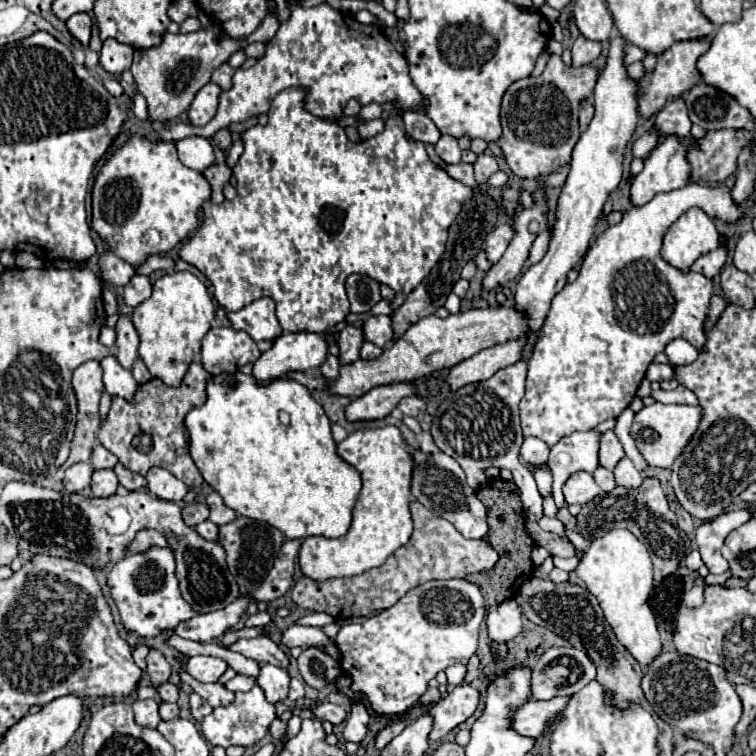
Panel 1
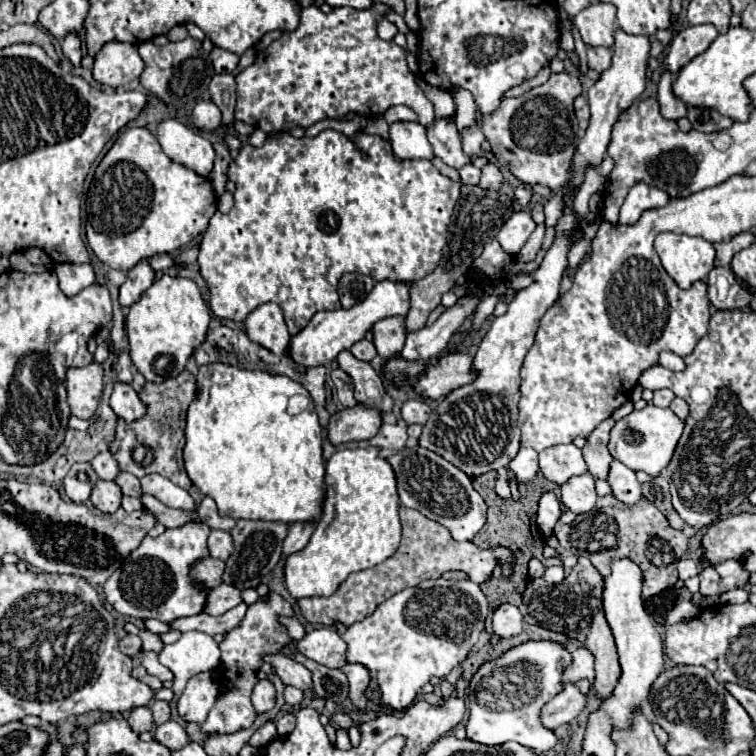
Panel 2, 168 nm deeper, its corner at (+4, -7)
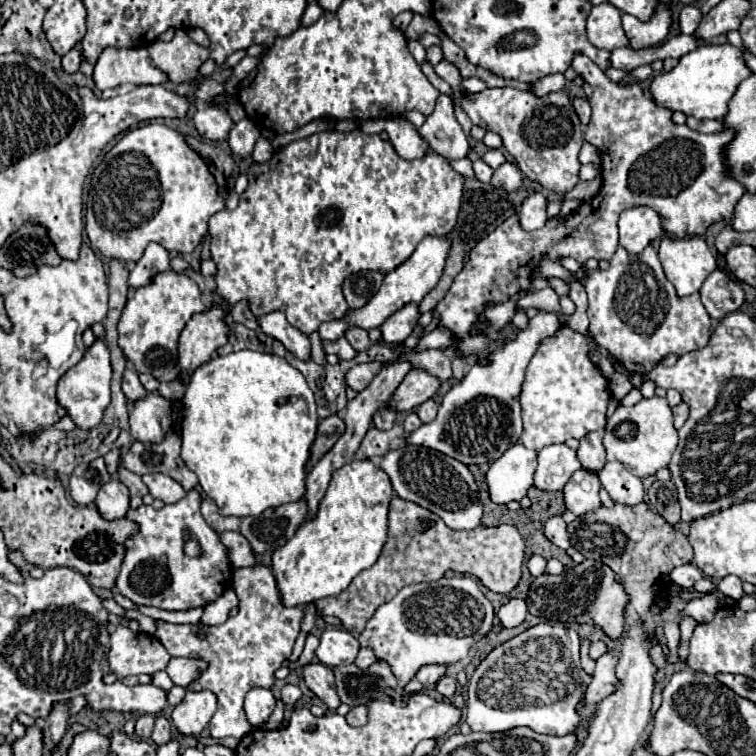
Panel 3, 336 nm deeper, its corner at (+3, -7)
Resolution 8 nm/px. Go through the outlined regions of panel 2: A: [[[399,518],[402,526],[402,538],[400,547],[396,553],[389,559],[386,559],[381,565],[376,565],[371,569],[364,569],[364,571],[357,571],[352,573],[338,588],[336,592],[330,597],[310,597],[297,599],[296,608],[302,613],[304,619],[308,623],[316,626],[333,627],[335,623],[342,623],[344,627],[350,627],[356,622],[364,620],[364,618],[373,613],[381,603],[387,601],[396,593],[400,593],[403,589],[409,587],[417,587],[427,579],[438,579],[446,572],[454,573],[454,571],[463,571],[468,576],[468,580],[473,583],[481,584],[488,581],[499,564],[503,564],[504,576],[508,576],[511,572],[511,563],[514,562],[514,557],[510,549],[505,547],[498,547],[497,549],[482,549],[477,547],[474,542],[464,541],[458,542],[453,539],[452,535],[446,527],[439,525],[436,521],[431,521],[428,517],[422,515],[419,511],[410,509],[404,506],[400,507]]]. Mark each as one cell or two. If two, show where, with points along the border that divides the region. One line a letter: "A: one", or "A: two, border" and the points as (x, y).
A: one

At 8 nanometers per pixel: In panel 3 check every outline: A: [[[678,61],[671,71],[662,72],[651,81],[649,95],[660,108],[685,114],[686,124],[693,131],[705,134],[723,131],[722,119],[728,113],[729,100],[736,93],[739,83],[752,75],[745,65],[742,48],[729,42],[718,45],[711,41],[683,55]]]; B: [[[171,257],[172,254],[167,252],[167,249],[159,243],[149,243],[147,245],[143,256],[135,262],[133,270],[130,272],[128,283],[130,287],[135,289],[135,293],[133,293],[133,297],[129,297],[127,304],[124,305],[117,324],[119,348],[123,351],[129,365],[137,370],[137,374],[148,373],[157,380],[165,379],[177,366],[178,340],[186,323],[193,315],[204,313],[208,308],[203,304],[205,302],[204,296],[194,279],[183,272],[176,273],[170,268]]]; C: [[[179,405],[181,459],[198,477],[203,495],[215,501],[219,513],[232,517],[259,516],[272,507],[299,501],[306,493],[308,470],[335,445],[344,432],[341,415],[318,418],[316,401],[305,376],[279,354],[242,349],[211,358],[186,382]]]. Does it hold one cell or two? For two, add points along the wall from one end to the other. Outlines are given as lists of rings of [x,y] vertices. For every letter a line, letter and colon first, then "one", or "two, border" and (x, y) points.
A: two, border (686, 116), (692, 115), (700, 119), (721, 120)
B: two, border (169, 268), (157, 272), (147, 284), (135, 289)
C: two, border (320, 419), (304, 464), (308, 469)

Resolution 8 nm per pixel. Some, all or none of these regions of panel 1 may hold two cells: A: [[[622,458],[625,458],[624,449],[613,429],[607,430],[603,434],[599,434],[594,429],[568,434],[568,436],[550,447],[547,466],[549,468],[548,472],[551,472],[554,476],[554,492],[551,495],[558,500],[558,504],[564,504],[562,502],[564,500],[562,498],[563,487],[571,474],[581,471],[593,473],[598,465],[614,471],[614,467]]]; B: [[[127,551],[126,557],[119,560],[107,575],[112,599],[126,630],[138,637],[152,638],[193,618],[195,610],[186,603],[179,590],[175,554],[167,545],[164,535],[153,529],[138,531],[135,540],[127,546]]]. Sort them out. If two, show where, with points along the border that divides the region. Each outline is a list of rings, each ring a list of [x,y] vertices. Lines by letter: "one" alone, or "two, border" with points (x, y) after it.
A: two, border (600, 434), (597, 451), (599, 464)
B: two, border (166, 545), (151, 545), (143, 552), (128, 552)

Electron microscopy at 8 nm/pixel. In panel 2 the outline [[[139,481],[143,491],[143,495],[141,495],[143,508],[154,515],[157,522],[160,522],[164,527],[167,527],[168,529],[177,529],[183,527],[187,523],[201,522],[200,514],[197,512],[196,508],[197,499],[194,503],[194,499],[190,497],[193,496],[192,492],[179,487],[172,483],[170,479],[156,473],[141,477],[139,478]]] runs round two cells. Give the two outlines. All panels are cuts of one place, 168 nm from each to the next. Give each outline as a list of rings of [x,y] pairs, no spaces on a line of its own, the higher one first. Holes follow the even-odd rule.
[[[152,473],[139,478],[143,494],[152,495],[167,507],[174,509],[194,510],[197,499],[192,499],[193,493],[172,483],[170,479]]]
[[[147,494],[141,495],[141,500],[143,508],[154,515],[157,522],[160,522],[168,529],[177,529],[187,523],[201,522],[197,508],[194,508],[194,510],[174,509],[167,507],[167,505],[164,505],[164,503],[152,497],[152,495]]]

